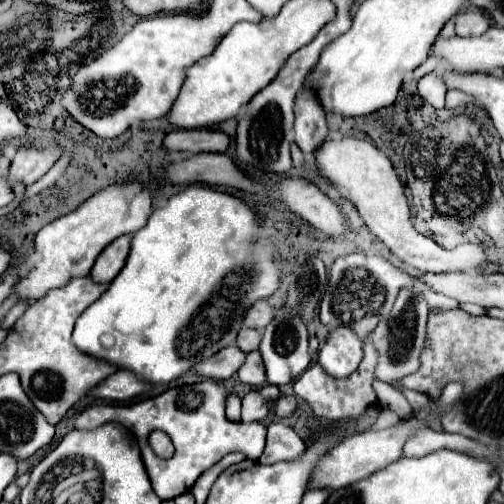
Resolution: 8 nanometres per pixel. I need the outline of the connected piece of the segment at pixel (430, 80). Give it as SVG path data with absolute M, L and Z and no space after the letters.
M435 73L425 75L425 77L421 79L421 83L419 83L419 93L421 93L421 97L423 97L429 105L433 105L435 109L437 109L437 107L443 107L443 103L445 103L445 91L447 91L447 87L443 85L443 81L441 81Z

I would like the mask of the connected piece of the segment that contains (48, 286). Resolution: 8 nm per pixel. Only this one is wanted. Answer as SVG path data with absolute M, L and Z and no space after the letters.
M121 183L111 185L99 193L95 193L89 201L85 201L73 213L57 217L49 225L45 225L35 239L35 261L31 269L19 275L13 285L13 293L17 301L35 303L43 299L51 289L59 289L67 285L71 277L89 275L97 255L117 237L131 235L147 223L151 213L151 193L141 189L137 183Z

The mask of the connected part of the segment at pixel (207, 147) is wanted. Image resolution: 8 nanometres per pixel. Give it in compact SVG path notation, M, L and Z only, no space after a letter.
M191 129L191 131L171 131L163 139L163 147L169 151L189 151L189 153L225 153L229 137L211 129Z

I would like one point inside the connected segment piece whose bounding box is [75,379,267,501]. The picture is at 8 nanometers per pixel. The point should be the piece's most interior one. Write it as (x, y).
(193, 416)

